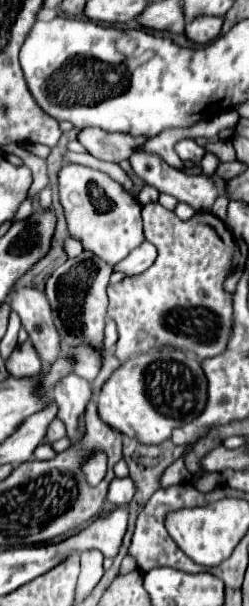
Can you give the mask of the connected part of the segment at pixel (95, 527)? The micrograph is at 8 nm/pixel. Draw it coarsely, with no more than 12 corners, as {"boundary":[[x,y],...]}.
{"boundary":[[117,507],[71,537],[71,553],[99,549],[113,559],[129,509]]}

